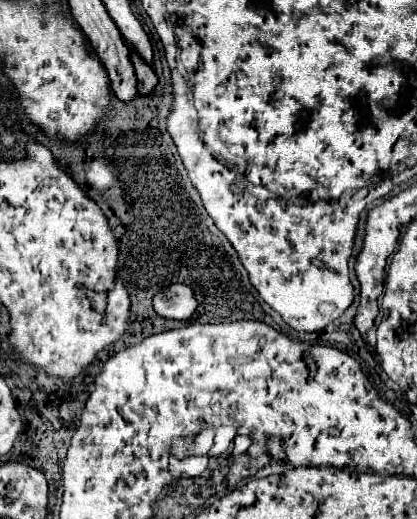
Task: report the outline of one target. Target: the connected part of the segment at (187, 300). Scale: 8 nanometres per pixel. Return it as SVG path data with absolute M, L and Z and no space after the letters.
M171 284L153 296L153 308L163 318L189 320L197 308L197 300L189 286Z

